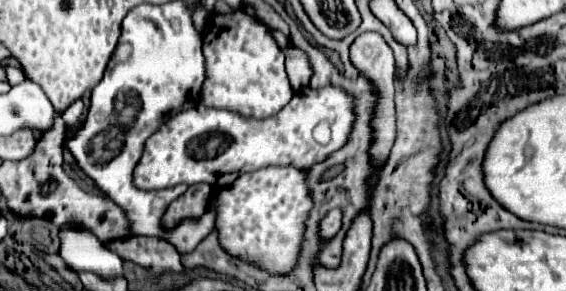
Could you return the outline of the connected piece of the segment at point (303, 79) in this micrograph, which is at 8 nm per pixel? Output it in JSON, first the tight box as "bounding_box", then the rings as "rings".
{"bounding_box":[285,45,311,91],"rings":[[[293,45],[285,51],[285,67],[289,73],[289,79],[293,83],[293,89],[299,91],[303,87],[309,85],[309,77],[311,77],[311,67],[309,61],[305,59],[303,51],[297,51]]]}

